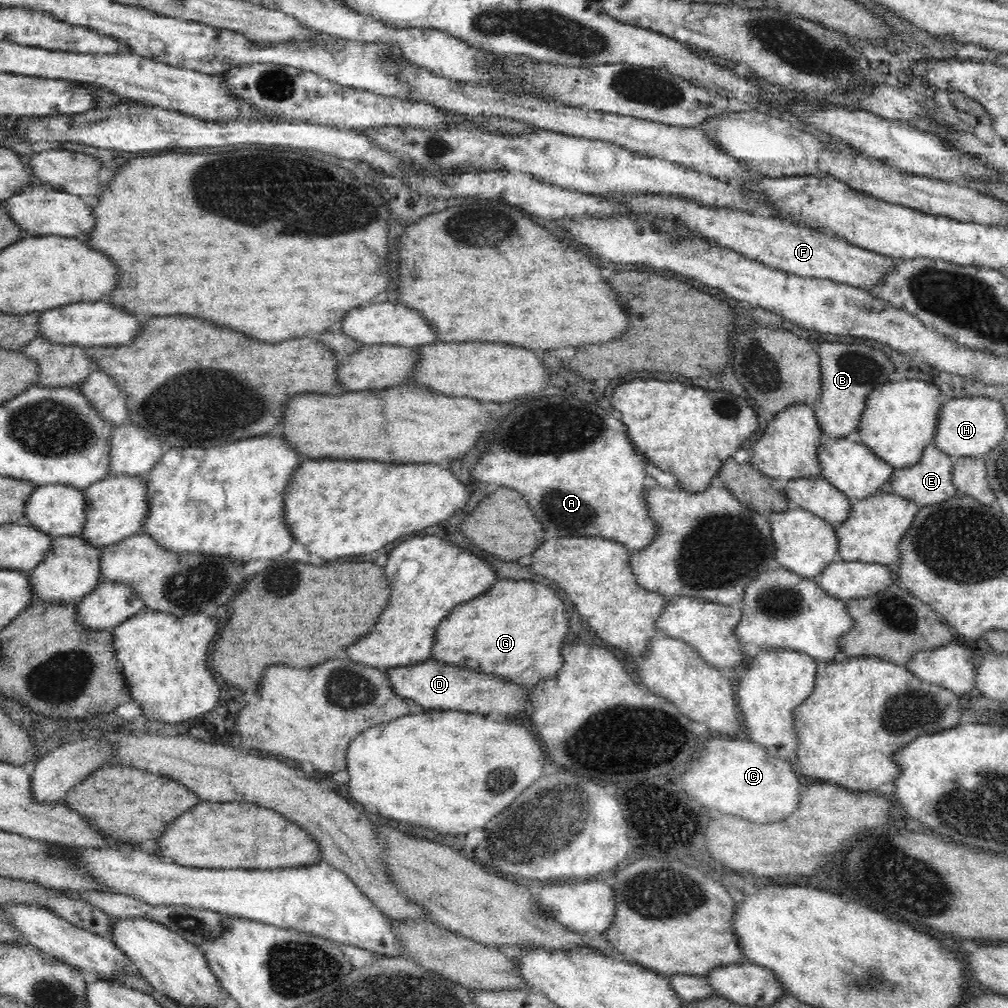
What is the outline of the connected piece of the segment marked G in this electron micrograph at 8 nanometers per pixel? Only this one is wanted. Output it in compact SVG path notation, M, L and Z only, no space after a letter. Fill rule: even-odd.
M518 580L518 582L496 582L492 590L482 594L476 600L470 600L458 606L438 628L438 642L434 648L434 658L440 662L468 666L480 672L494 672L506 676L512 682L520 684L537 684L551 679L561 669L562 640L568 635L568 618L564 612L564 602L556 596L548 584L540 584L534 580Z

